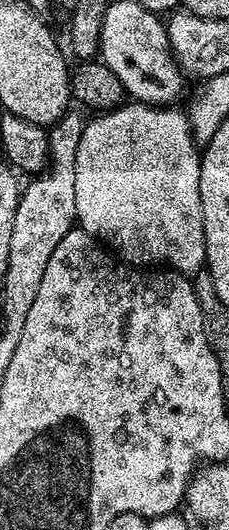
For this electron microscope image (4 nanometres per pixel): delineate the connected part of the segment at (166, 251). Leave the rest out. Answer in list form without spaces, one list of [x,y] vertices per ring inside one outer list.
[[[127,102],[115,109],[88,119],[83,126],[81,142],[77,146],[77,170],[75,171],[75,219],[78,227],[84,228],[90,236],[102,242],[120,261],[132,266],[166,266],[168,269],[194,274],[206,265],[205,226],[201,210],[201,190],[199,189],[200,149],[191,136],[191,122],[171,106],[152,106],[138,102]]]

